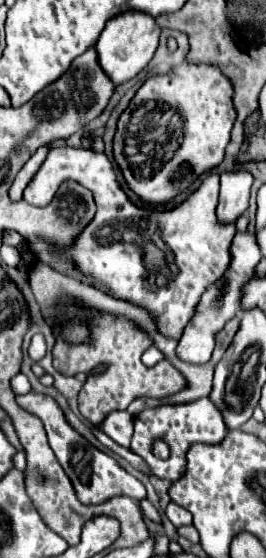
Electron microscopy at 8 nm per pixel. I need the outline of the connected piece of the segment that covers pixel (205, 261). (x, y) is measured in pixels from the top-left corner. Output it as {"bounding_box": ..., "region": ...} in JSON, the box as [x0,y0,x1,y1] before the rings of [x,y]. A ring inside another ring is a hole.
{"bounding_box":[51,146,237,340],"region":[[[59,146],[53,148],[51,152],[57,154],[57,168],[71,168],[69,178],[89,188],[97,202],[95,220],[91,222],[89,230],[83,230],[81,238],[75,242],[75,250],[69,256],[79,264],[83,272],[105,282],[109,290],[115,292],[115,296],[151,310],[157,316],[161,334],[179,340],[187,320],[195,316],[199,296],[203,296],[207,286],[217,282],[227,272],[231,262],[229,246],[237,230],[235,230],[235,222],[223,224],[215,216],[217,198],[219,198],[219,174],[209,174],[201,182],[201,186],[191,196],[187,196],[179,206],[171,210],[153,212],[131,202],[127,192],[117,182],[115,168],[105,154],[93,152],[89,148],[85,150],[85,148],[69,148],[69,146]]]}

